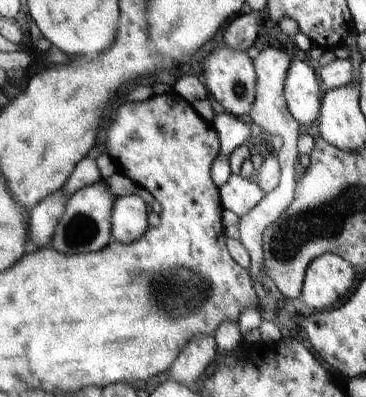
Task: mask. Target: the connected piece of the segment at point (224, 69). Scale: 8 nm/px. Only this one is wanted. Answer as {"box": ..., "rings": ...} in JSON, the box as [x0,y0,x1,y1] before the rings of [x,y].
{"box":[197,45,257,119],"rings":[[[219,45],[205,58],[203,64],[205,70],[197,71],[197,73],[204,75],[205,88],[210,93],[211,100],[217,110],[224,110],[240,119],[248,118],[255,102],[257,86],[252,59],[246,52]]]}

